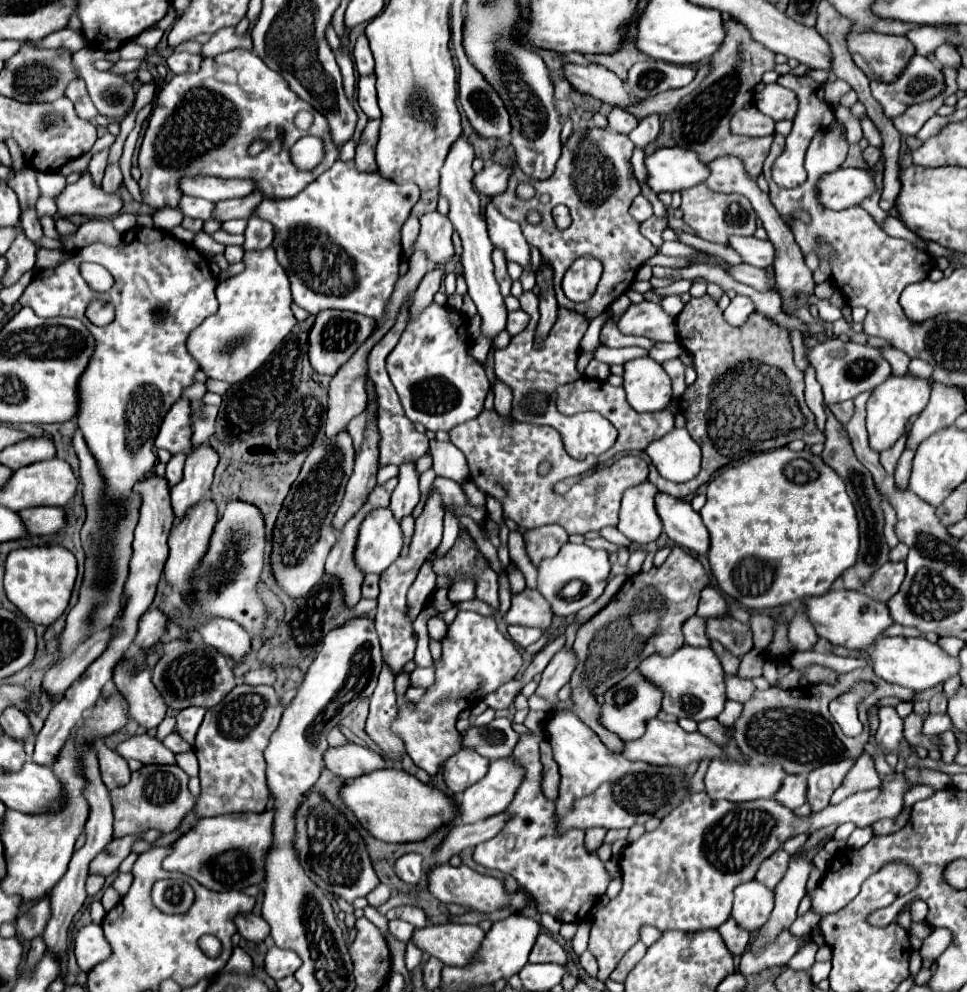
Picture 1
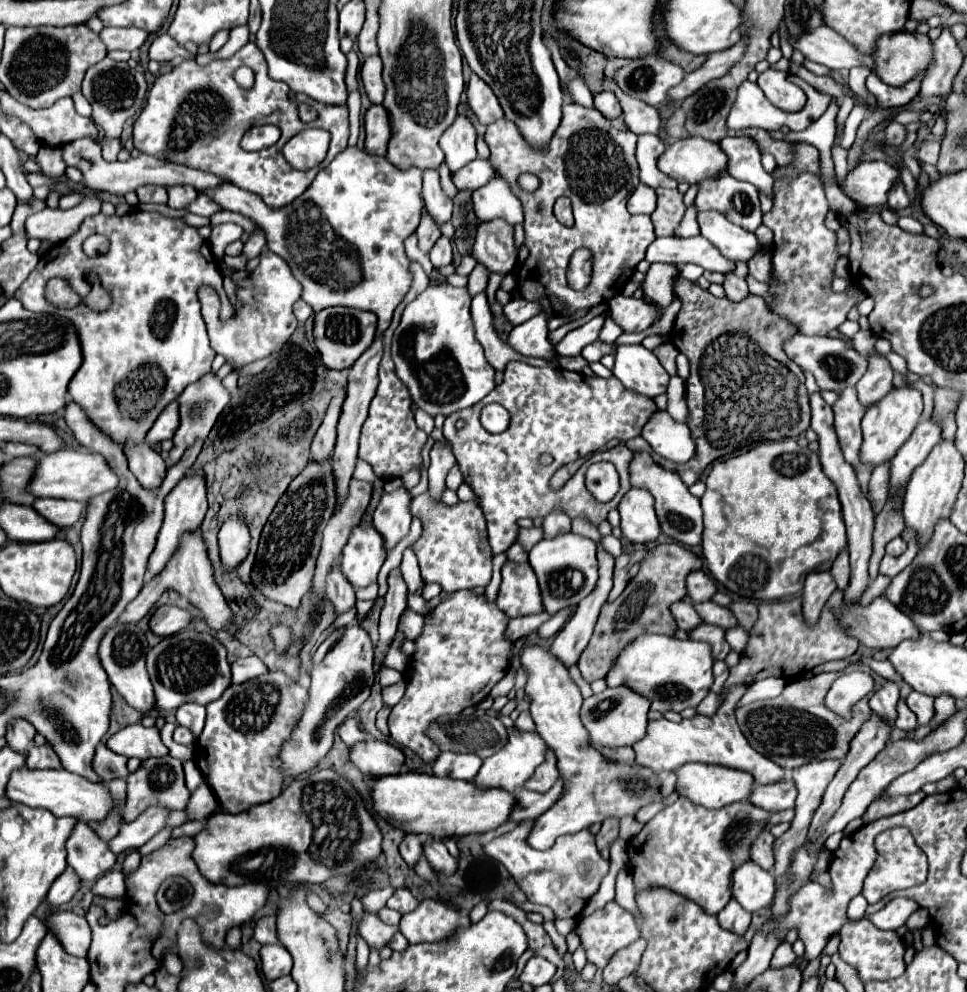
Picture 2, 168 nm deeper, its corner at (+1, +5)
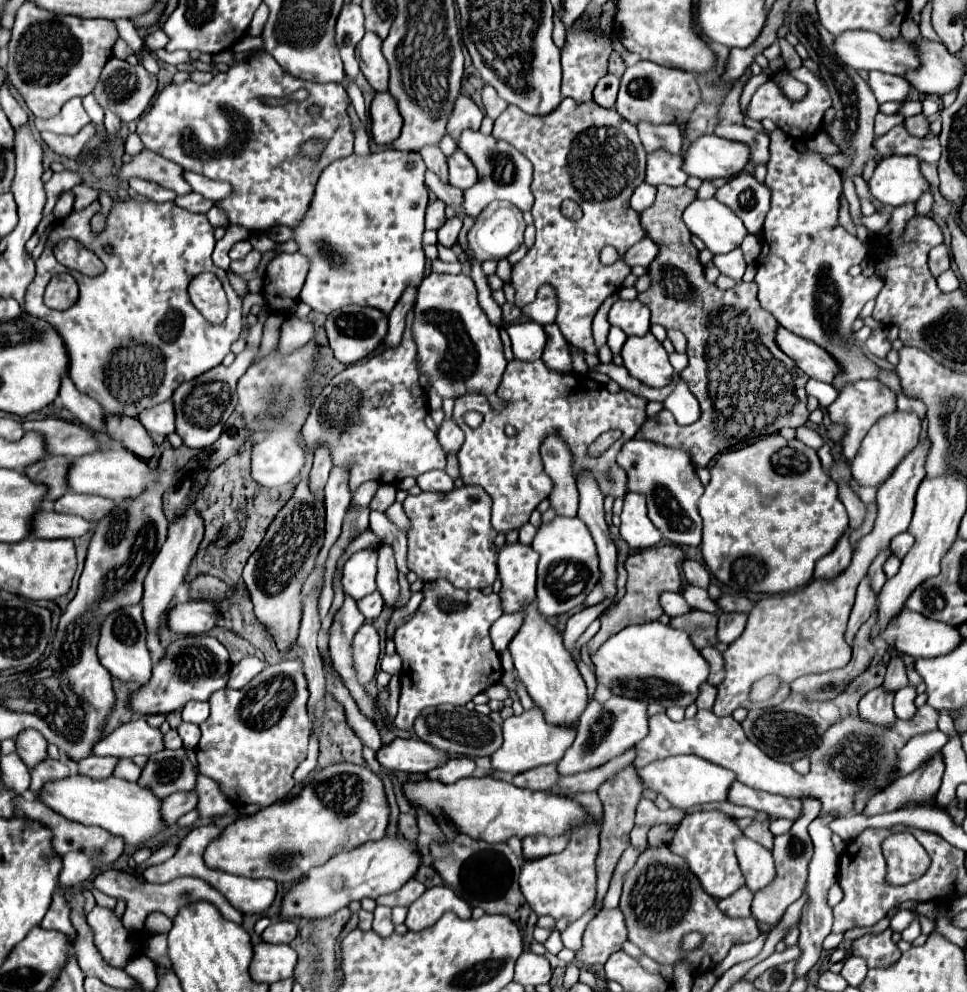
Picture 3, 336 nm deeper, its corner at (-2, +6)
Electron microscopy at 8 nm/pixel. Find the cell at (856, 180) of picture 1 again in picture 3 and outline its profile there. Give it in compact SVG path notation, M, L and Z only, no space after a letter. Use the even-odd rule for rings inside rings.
M892 155L884 157L874 175L868 181L872 197L884 205L904 205L916 203L918 197L928 189L928 181L922 177L918 159L912 155Z

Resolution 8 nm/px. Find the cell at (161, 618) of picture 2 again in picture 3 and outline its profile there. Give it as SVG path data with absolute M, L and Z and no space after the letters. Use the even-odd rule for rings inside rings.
M186 601L168 611L168 629L178 635L204 635L216 625L216 605L210 601Z

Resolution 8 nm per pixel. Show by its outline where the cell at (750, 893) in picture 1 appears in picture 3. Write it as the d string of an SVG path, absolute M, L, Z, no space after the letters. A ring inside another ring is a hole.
M740 837L734 841L736 847L736 857L742 869L742 875L746 879L746 887L756 893L758 889L764 889L774 881L776 869L774 861L768 849L758 845L756 841L750 841L748 837Z

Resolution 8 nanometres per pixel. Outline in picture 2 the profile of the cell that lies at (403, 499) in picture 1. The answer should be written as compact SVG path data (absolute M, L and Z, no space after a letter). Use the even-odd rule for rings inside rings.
M401 488L393 494L383 494L373 514L375 530L383 534L383 546L387 552L391 552L395 544L409 534L409 526L411 526L409 502L411 502L409 492Z

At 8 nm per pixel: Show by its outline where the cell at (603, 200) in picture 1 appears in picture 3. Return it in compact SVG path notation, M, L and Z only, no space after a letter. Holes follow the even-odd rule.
M564 99L554 113L546 117L530 117L522 113L518 107L510 105L496 121L494 121L494 137L514 145L534 167L532 179L532 195L534 195L534 227L536 227L536 243L526 253L522 261L512 267L510 285L516 289L516 305L524 307L534 301L538 289L542 285L552 285L556 289L558 299L558 315L556 325L562 329L562 335L568 339L572 347L582 349L584 353L596 355L598 349L592 339L592 319L598 307L606 297L618 293L622 289L624 279L630 275L630 267L626 261L616 261L614 265L600 263L600 249L612 245L622 257L626 249L636 245L646 237L646 231L640 225L640 215L628 205L634 189L644 181L646 169L646 151L638 139L638 131L626 119L622 119L614 109L604 109L594 101L578 105L574 99ZM564 199L576 201L584 209L584 217L580 221L562 219L560 203Z

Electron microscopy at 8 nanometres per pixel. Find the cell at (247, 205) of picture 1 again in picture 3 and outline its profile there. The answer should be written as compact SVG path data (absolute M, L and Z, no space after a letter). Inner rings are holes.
M188 193L184 197L176 197L176 205L182 207L182 209L188 209L192 213L208 213L208 209L214 205L212 201L204 199L202 195L198 193Z

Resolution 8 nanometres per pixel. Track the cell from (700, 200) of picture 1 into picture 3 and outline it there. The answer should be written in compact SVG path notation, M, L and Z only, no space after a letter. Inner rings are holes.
M738 173L716 189L716 201L728 205L746 225L748 233L758 235L770 209L770 189L760 185L750 173Z

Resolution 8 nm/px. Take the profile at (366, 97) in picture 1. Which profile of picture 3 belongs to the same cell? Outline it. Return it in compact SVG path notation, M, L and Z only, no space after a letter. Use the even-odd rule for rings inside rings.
M366 33L364 39L358 43L358 61L360 71L368 79L370 87L378 93L388 91L388 63L380 51L382 39L378 39L374 33Z

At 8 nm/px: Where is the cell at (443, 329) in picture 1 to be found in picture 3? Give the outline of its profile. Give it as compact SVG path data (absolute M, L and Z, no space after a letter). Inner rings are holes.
M430 273L418 287L412 323L414 343L418 347L418 371L428 375L432 389L442 399L458 399L466 393L496 395L502 381L506 359L498 329L490 325L476 299L474 281L460 275Z

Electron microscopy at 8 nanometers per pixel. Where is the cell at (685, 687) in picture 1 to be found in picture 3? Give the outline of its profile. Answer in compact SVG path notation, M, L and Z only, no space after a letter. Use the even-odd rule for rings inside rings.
M660 621L630 625L610 637L594 655L598 683L612 689L614 695L624 695L644 703L658 703L662 707L688 707L696 701L700 685L710 675L710 665L694 647L686 631L672 629Z

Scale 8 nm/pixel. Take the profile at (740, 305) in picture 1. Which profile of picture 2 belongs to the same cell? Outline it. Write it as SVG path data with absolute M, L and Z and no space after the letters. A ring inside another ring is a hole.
M727 272L727 274L725 274L723 288L725 288L727 298L731 298L731 300L735 300L735 302L743 300L743 298L749 294L749 290L747 290L747 282L745 282L743 278L739 278L735 272Z

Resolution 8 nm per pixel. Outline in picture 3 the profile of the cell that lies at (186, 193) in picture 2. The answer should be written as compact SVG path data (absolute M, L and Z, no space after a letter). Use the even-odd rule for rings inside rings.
M144 149L140 155L136 155L132 159L132 163L122 165L118 171L118 179L120 181L130 181L132 177L140 177L140 179L148 179L154 181L166 189L172 189L176 195L184 195L184 193L192 193L190 183L186 183L186 179L182 177L182 167L162 159L160 155Z

